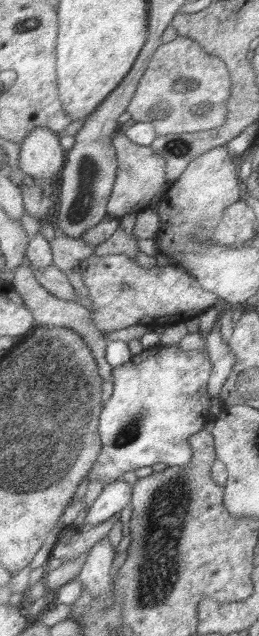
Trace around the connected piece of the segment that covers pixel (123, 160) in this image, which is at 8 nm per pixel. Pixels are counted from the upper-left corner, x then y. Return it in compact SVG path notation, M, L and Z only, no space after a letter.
M123 133L113 137L113 147L117 153L117 177L113 183L111 197L107 201L107 215L113 219L121 219L125 215L137 215L149 209L151 199L167 185L165 181L165 157L157 155L151 147L137 145L129 141Z

